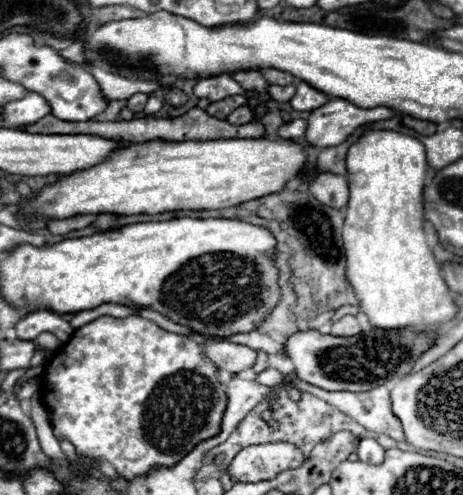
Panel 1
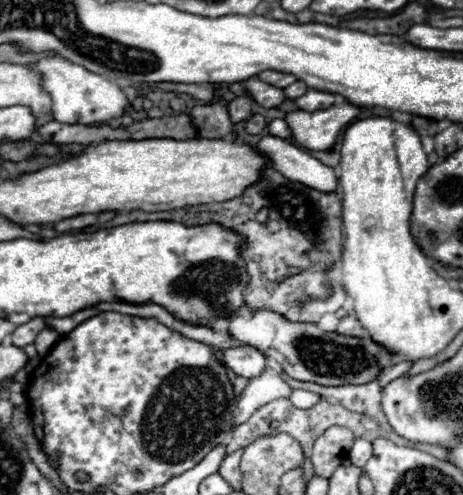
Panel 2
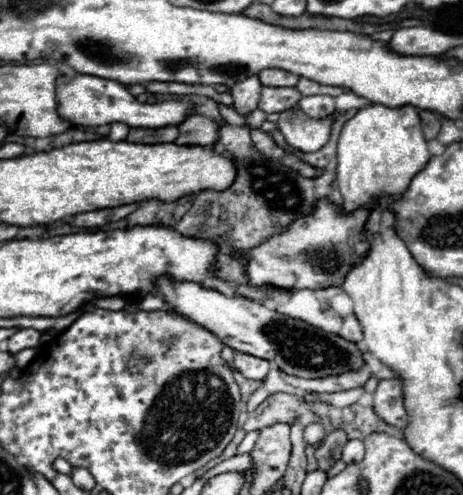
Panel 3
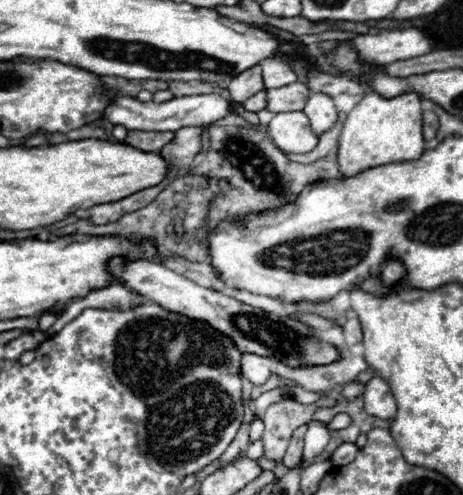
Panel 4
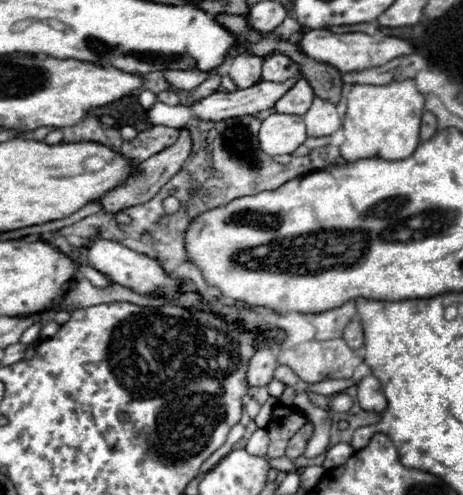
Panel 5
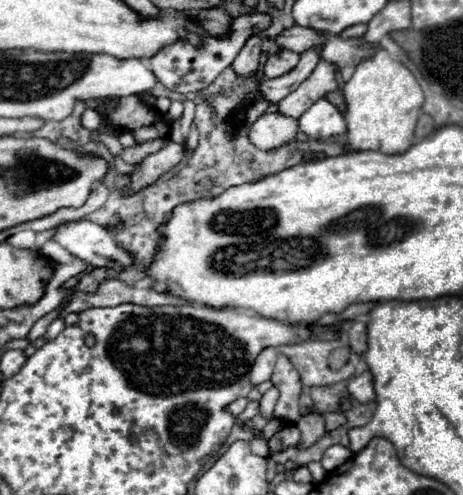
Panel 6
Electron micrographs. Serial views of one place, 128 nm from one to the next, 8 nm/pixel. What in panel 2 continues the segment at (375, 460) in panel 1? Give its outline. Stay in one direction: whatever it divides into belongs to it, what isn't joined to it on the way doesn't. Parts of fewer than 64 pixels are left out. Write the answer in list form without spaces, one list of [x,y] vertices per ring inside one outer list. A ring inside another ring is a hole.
[[[364,438],[356,440],[354,446],[352,446],[350,452],[348,452],[350,462],[356,464],[356,466],[364,466],[364,464],[370,460],[370,456],[372,456],[372,442],[368,442],[368,440],[364,440]]]

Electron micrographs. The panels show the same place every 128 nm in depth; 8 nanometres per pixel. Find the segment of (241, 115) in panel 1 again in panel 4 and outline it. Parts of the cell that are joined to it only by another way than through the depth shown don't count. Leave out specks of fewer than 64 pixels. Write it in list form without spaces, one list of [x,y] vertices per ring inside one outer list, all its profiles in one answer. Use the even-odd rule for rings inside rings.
[[[260,66],[250,68],[248,72],[242,72],[240,76],[232,78],[228,92],[232,96],[232,102],[246,102],[248,98],[252,98],[254,94],[264,90],[264,82],[262,82],[262,72]]]

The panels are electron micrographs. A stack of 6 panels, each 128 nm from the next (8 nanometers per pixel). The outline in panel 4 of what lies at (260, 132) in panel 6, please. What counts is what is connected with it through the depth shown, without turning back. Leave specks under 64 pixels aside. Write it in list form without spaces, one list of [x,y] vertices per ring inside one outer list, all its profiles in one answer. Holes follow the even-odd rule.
[[[282,112],[268,124],[272,142],[282,152],[310,152],[318,144],[318,134],[312,132],[310,120],[304,112]]]

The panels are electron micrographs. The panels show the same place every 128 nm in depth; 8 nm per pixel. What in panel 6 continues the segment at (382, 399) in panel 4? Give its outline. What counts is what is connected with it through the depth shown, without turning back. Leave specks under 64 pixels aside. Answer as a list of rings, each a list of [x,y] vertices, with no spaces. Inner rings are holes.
[[[364,372],[360,376],[354,376],[348,382],[348,392],[352,398],[356,398],[362,404],[368,404],[370,400],[374,400],[374,384],[372,384],[372,374]]]

